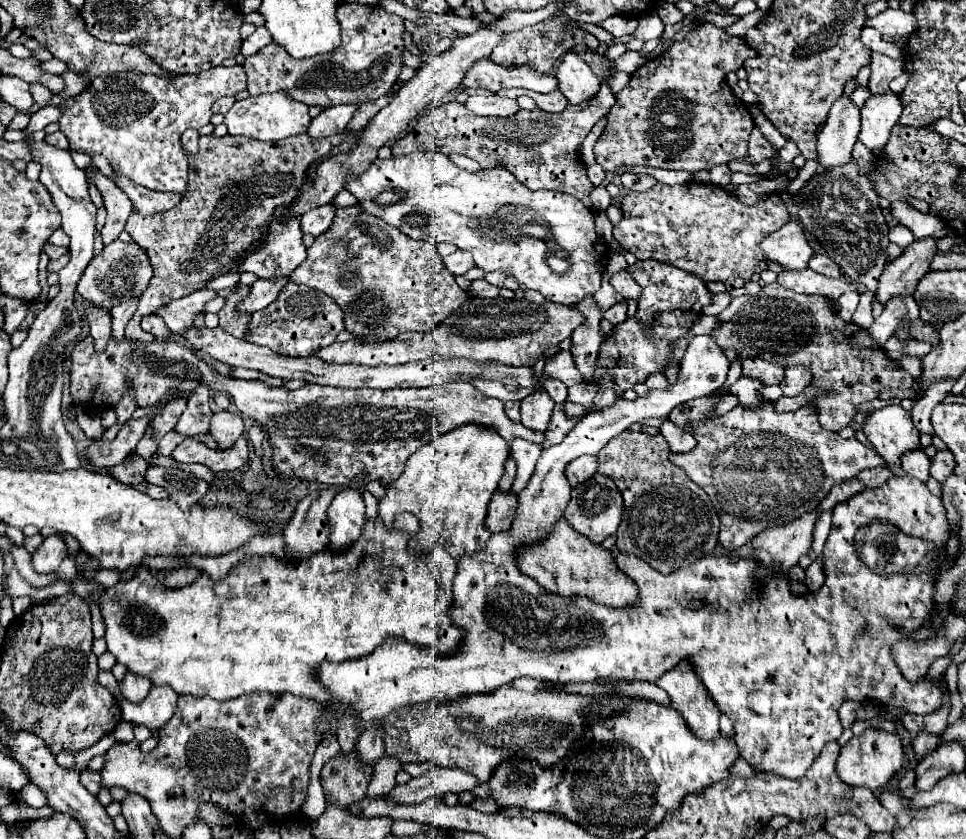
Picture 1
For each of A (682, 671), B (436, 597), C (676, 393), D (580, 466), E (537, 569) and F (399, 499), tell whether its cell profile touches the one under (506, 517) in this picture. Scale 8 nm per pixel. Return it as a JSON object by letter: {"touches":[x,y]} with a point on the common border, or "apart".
{"A":"apart","B":"apart","C":{"touches":[512,519]},"D":"apart","E":"apart","F":{"touches":[486,513]}}

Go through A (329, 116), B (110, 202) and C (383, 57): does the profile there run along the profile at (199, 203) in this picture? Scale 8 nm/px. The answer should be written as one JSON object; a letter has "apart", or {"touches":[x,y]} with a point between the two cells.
{"A":{"touches":[334,133]},"B":{"touches":[126,219]},"C":{"touches":[375,98]}}

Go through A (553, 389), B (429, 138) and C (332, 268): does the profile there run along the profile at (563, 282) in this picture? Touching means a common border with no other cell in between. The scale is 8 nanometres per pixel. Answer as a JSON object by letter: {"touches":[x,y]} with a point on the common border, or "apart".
{"A":"apart","B":{"touches":[547,189]},"C":{"touches":[395,226]}}

